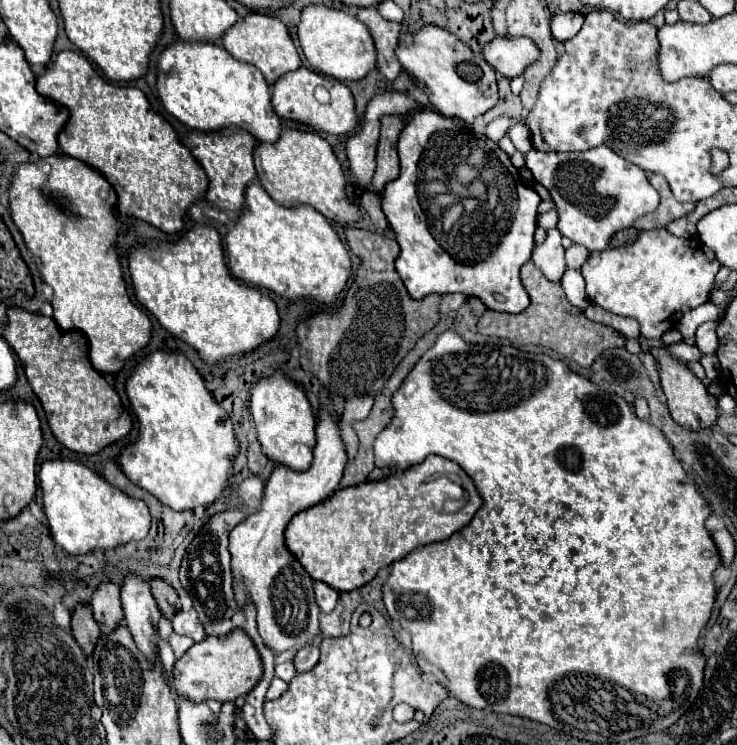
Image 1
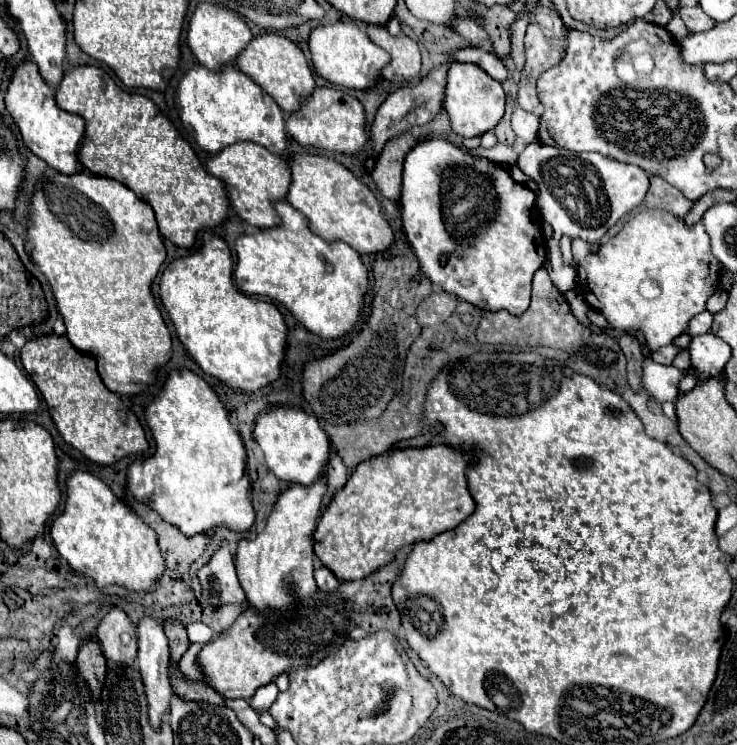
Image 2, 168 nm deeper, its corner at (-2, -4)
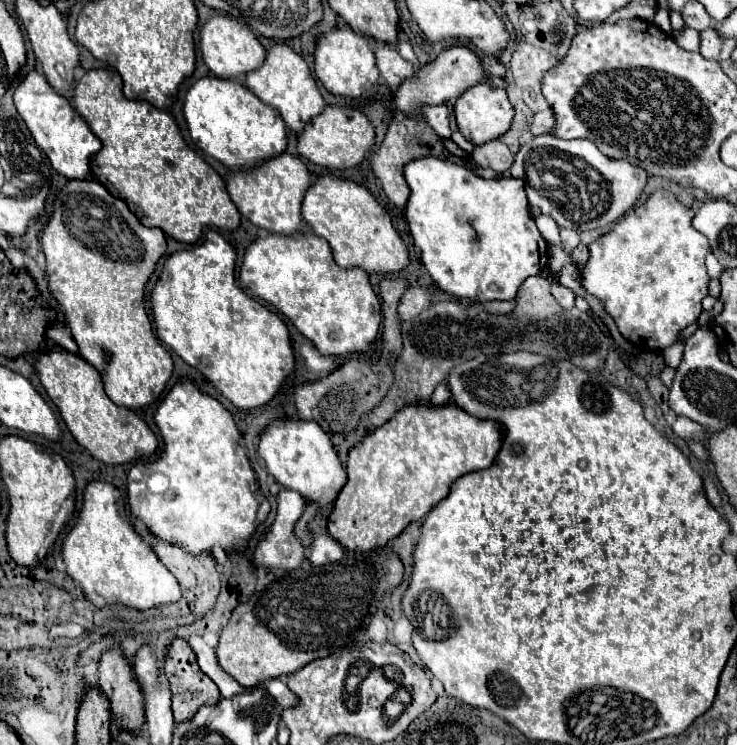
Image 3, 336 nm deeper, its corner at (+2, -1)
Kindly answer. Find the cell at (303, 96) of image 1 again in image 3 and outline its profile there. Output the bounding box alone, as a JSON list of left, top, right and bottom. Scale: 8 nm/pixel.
[297,105,375,171]

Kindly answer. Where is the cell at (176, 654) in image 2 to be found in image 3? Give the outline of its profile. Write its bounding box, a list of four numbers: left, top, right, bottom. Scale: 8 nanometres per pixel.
[165,639,221,723]

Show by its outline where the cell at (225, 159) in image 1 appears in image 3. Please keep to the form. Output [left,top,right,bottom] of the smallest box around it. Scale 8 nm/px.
[227,153,313,235]

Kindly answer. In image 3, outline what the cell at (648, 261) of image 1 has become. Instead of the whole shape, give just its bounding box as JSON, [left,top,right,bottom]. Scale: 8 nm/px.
[581,191,709,351]

